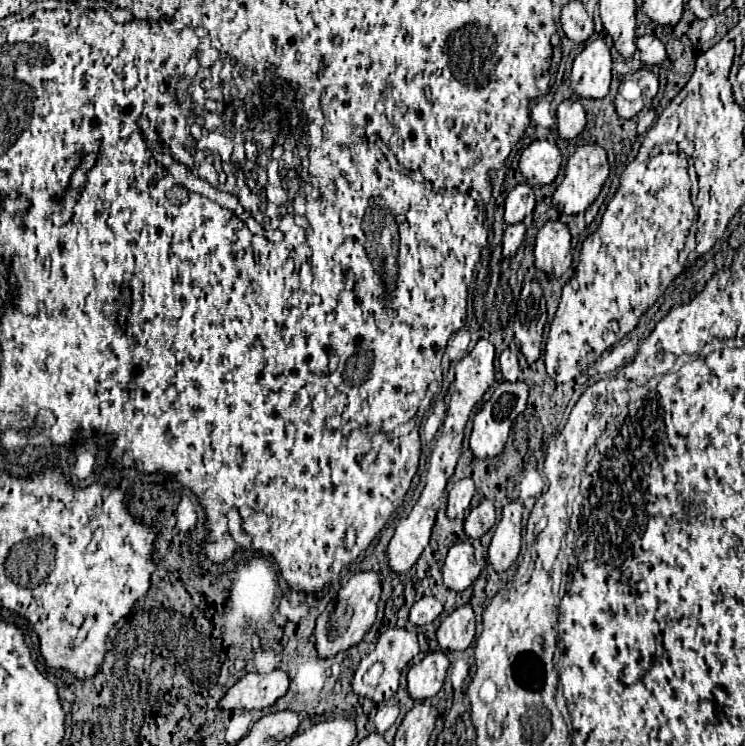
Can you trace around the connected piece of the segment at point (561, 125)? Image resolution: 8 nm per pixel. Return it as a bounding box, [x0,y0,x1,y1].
[556,98,586,140]

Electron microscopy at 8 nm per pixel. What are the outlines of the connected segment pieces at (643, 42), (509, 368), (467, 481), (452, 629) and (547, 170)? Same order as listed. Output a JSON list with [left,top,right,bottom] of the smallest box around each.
[[636,34,666,66],[500,348,520,382],[448,478,476,518],[436,604,476,650],[520,140,562,186]]

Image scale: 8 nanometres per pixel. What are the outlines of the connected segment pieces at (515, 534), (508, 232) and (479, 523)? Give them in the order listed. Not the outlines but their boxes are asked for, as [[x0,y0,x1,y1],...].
[[488,502,522,574],[502,222,526,256],[464,500,496,538]]

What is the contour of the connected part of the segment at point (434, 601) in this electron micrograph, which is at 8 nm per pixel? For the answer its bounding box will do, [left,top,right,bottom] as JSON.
[410,596,444,626]

